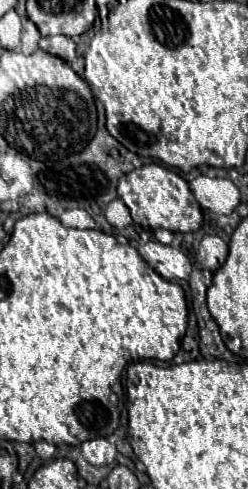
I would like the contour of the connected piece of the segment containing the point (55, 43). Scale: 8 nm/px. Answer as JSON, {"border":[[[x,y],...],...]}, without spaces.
{"border":[[[46,36],[46,38],[40,40],[40,48],[44,52],[50,52],[54,56],[60,56],[66,62],[72,62],[76,58],[76,52],[74,52],[76,44],[68,36]]]}

